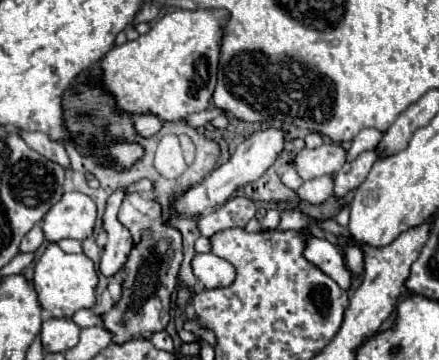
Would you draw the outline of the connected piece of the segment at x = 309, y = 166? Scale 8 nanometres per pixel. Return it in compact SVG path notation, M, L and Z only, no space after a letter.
M323 144L321 148L303 148L295 152L291 164L303 180L311 180L323 174L335 174L345 164L345 150L339 144Z

